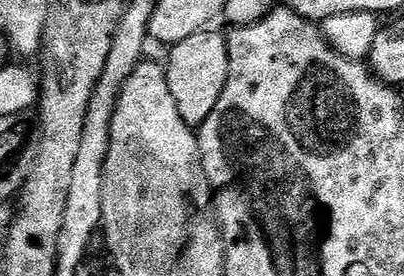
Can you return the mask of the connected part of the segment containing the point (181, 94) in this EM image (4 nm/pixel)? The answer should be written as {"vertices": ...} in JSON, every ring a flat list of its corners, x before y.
{"vertices":[[213,30,196,31,191,33,191,37,172,44,168,48,169,63,164,64,167,85,171,89,171,97,175,97,175,109,179,109,179,117,183,117,185,124,194,129,200,128,201,124,207,121,207,117,211,117,211,109,215,109,215,105,219,105,219,97,227,85,229,76,228,38]]}

